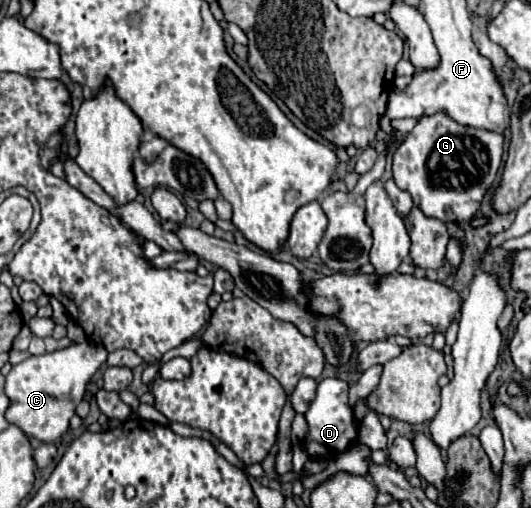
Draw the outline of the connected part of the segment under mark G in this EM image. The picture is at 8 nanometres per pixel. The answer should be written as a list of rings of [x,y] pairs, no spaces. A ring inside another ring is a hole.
[[[435,114],[419,118],[419,124],[413,128],[413,132],[409,132],[407,138],[397,146],[393,154],[393,178],[401,190],[407,190],[413,196],[413,202],[427,216],[439,218],[443,222],[459,222],[469,220],[475,214],[475,208],[479,208],[485,190],[489,190],[497,178],[501,158],[503,158],[501,134],[463,126],[447,118],[445,114]]]

